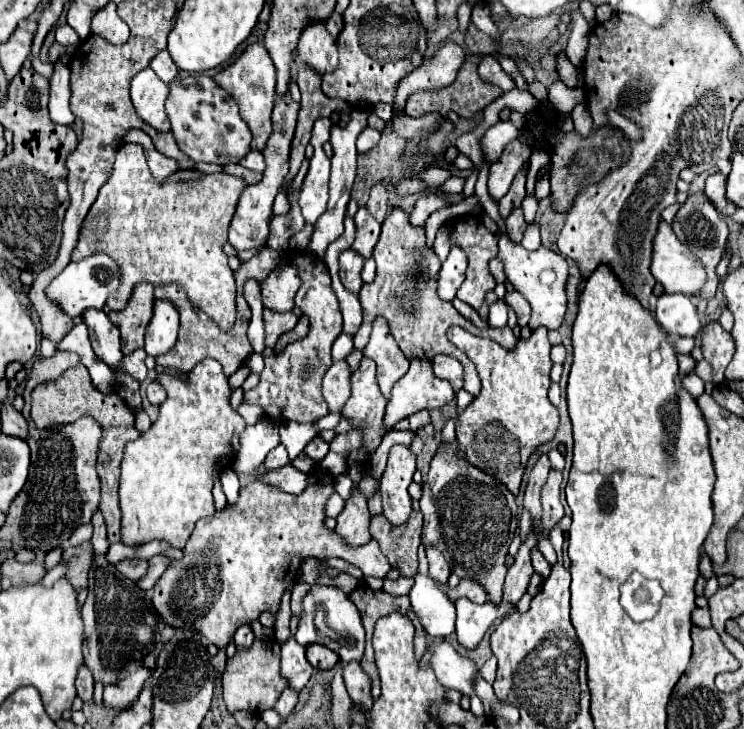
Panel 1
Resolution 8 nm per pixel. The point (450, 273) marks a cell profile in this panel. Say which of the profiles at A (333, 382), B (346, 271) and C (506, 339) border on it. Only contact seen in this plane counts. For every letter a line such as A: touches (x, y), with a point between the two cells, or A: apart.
A: apart
B: apart
C: touches (436, 286)

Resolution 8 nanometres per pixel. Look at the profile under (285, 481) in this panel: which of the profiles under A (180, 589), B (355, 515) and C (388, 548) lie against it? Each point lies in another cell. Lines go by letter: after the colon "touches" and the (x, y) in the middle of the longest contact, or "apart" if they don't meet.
A: touches (286, 491)
B: apart
C: apart

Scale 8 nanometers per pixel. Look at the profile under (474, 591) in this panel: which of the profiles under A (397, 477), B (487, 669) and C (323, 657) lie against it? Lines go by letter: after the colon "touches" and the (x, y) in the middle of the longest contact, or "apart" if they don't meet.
A: apart
B: apart
C: apart

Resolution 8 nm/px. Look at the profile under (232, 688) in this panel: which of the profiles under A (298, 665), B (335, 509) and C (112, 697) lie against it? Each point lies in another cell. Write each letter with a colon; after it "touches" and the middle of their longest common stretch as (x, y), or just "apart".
A: touches (280, 666)
B: apart
C: apart

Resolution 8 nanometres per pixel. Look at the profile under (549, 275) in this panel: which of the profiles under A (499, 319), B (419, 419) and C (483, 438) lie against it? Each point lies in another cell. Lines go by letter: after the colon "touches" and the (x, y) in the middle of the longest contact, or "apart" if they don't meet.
A: apart
B: apart
C: touches (540, 326)

